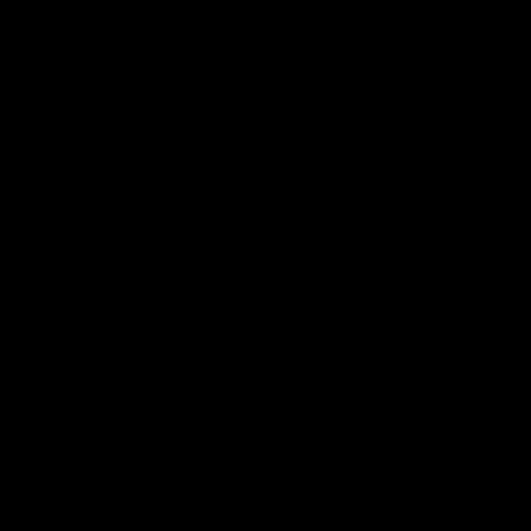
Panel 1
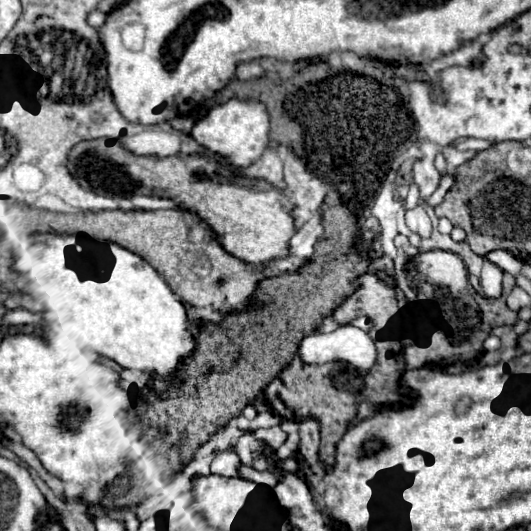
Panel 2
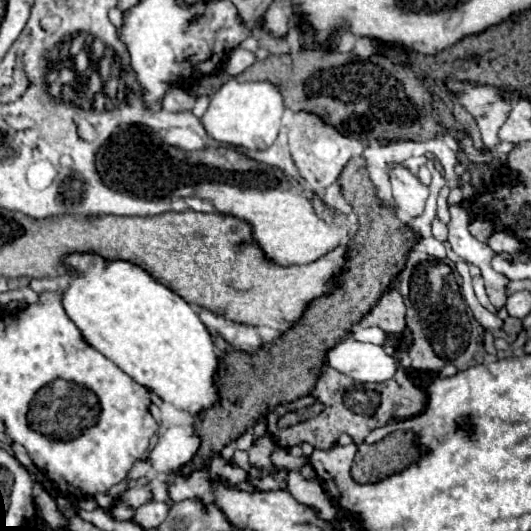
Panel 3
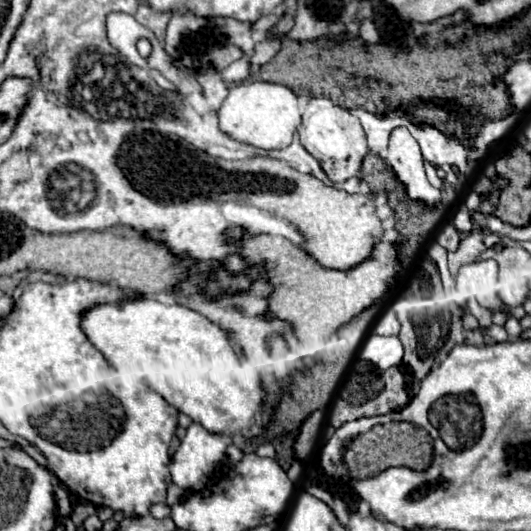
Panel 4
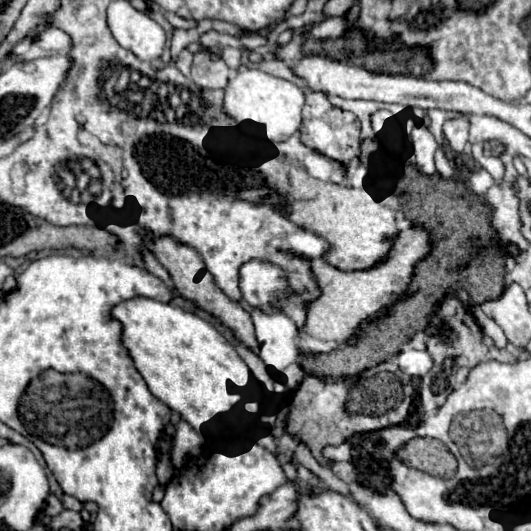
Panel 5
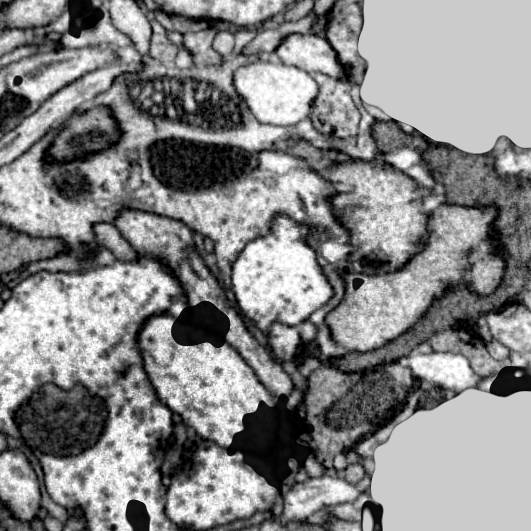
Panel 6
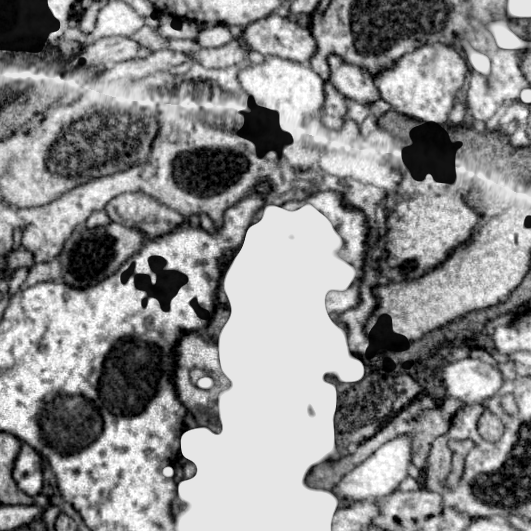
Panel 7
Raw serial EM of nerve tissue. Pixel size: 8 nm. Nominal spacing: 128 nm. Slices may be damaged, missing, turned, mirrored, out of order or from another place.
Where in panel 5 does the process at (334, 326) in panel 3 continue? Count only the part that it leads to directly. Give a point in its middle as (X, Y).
(468, 253)

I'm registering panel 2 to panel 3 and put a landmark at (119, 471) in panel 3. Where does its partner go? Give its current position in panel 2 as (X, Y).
(128, 479)

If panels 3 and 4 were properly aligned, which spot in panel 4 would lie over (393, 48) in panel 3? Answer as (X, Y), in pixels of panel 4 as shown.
(398, 58)

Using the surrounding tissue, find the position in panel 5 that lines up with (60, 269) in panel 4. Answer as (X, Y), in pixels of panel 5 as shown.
(69, 252)

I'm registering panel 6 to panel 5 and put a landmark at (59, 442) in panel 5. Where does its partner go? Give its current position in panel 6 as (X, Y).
(52, 449)

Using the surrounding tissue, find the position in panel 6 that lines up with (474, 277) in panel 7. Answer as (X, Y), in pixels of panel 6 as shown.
(468, 276)

